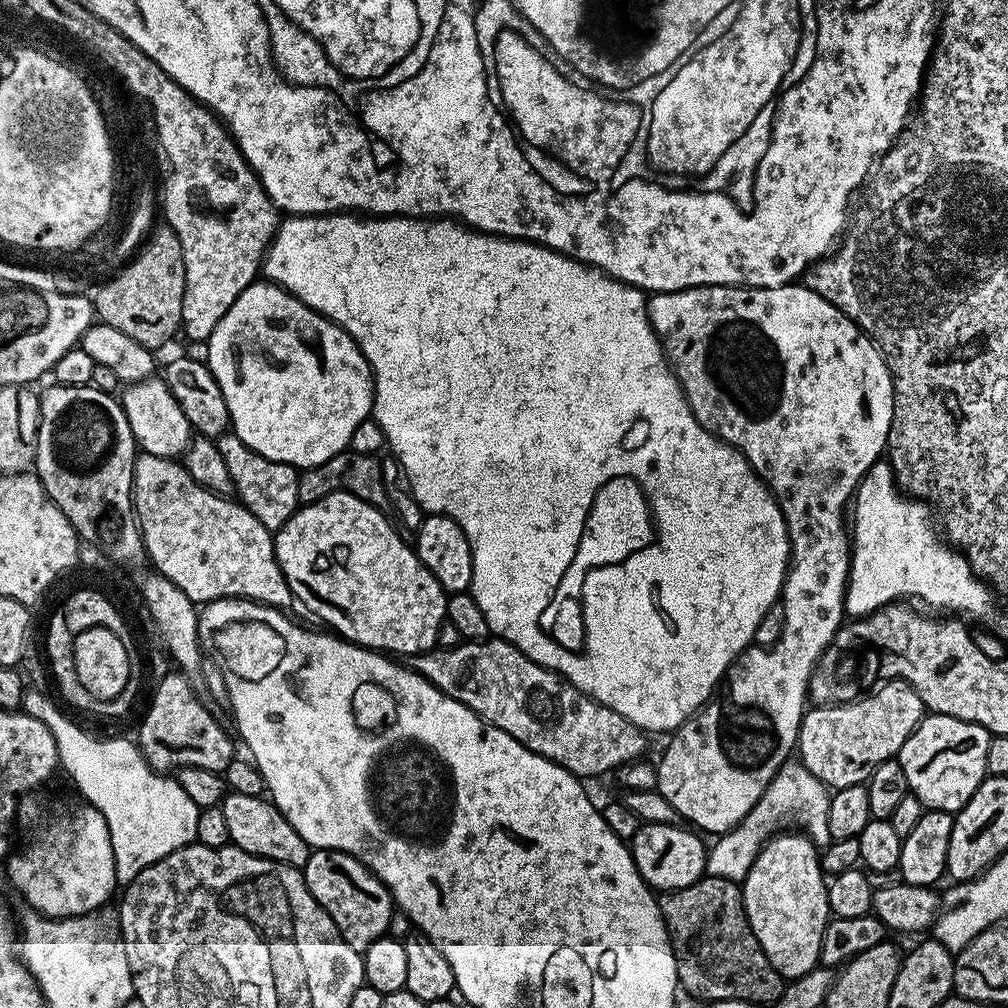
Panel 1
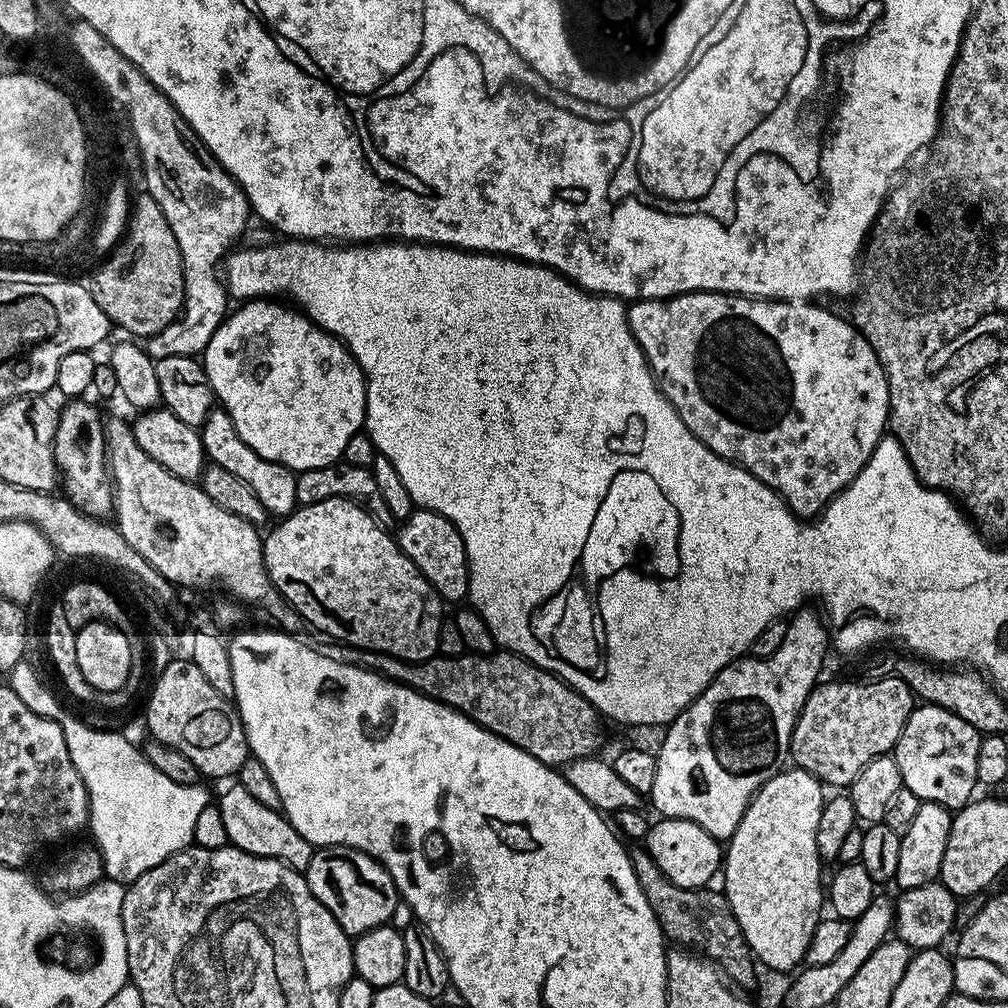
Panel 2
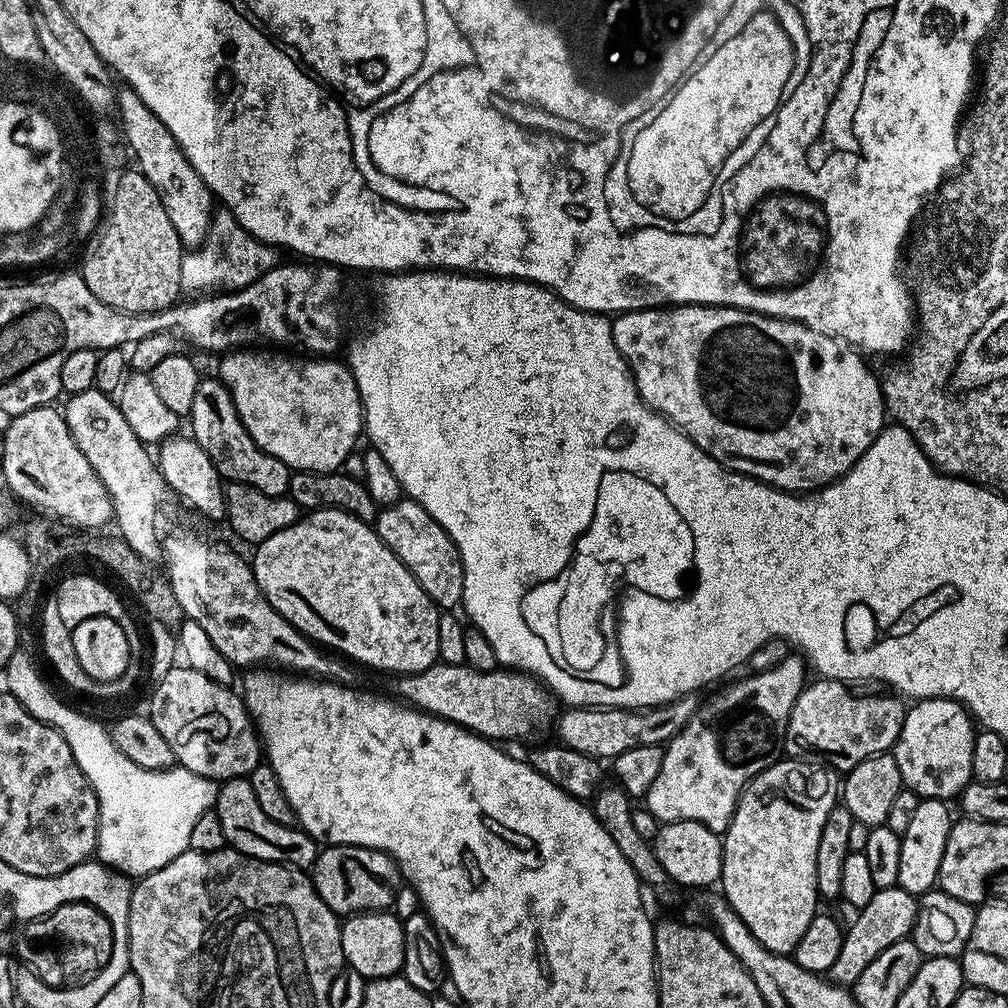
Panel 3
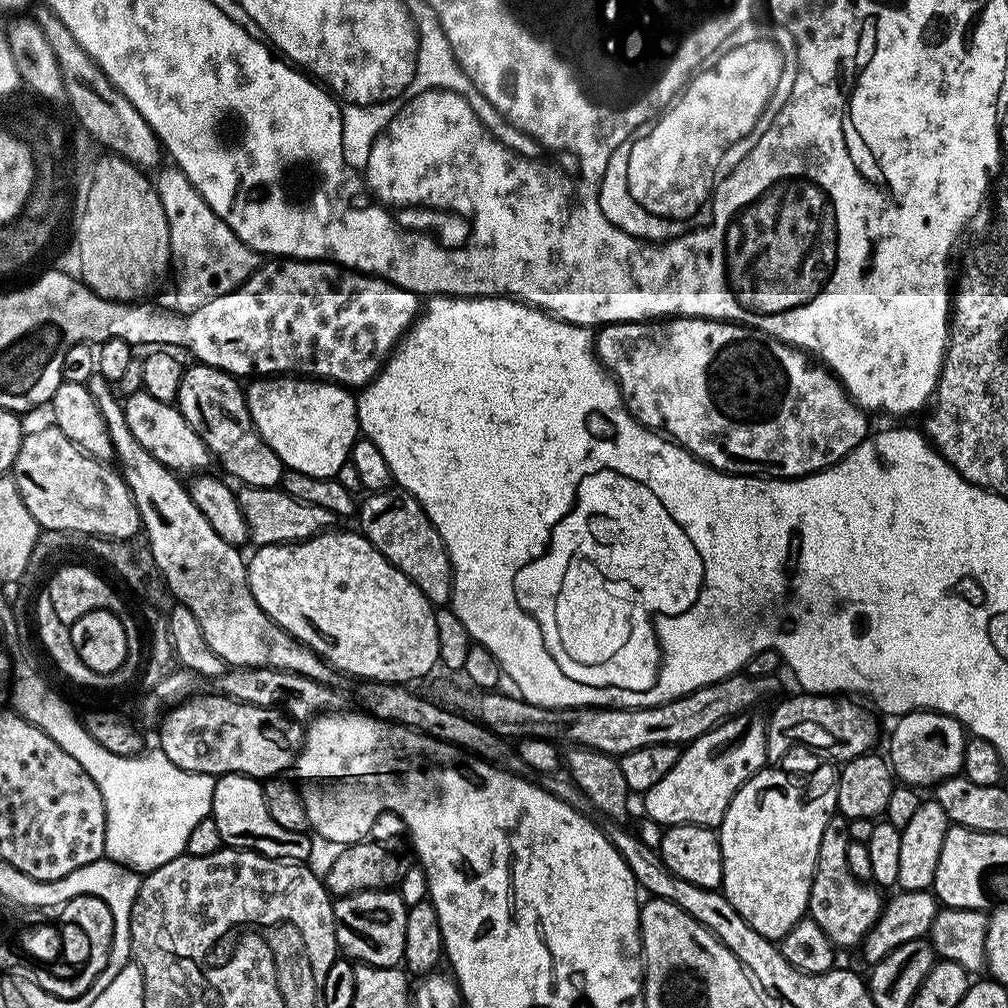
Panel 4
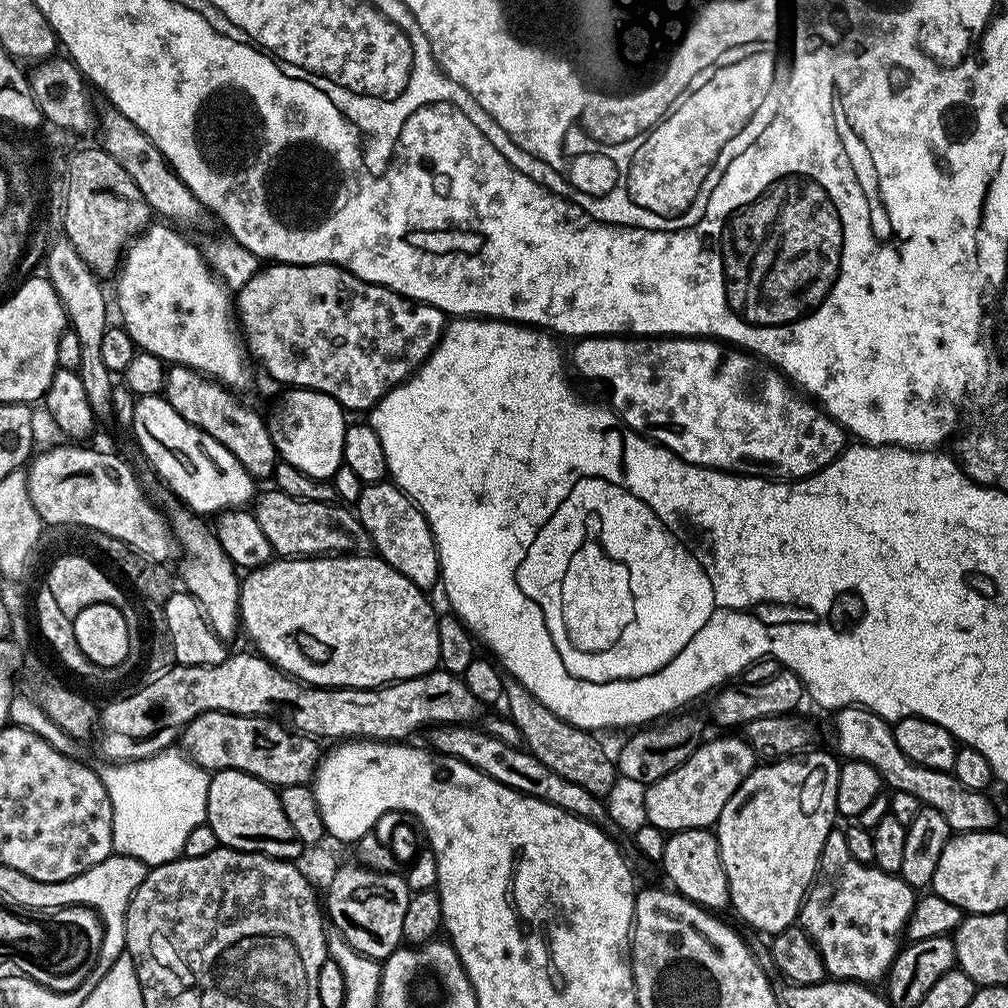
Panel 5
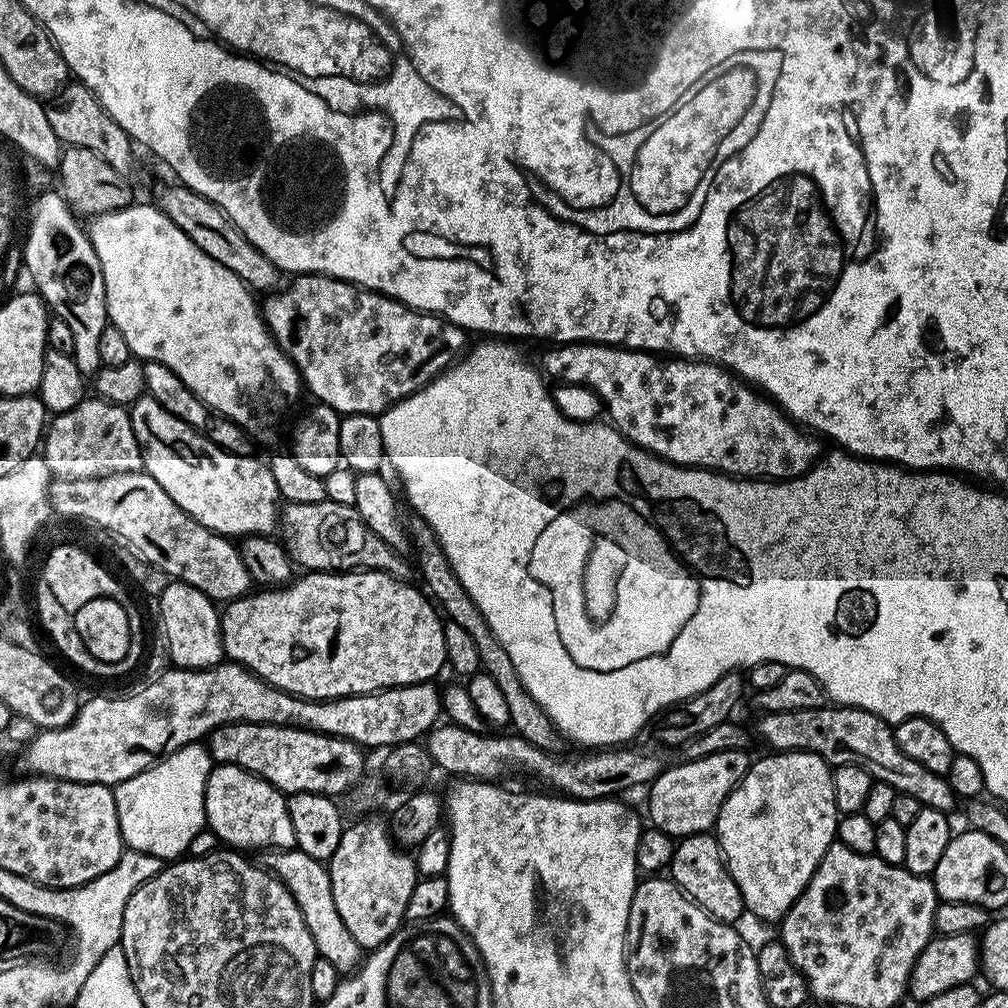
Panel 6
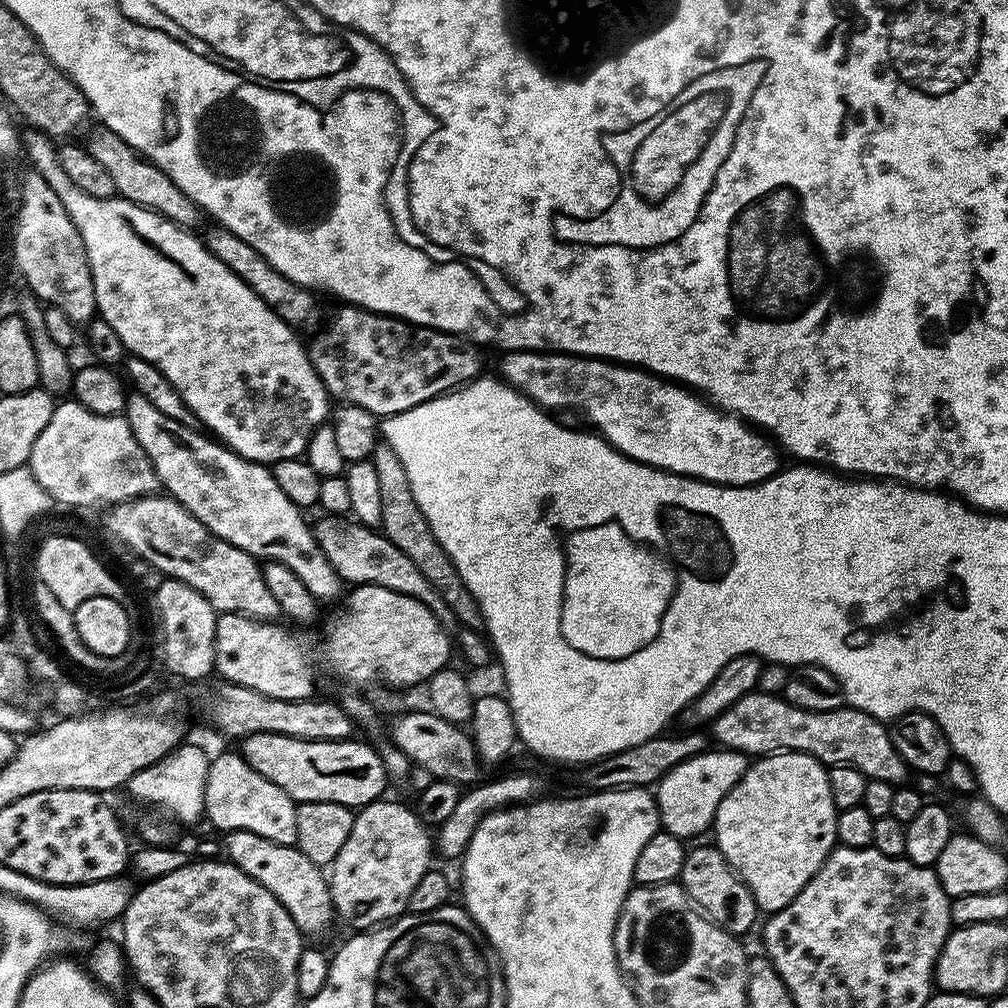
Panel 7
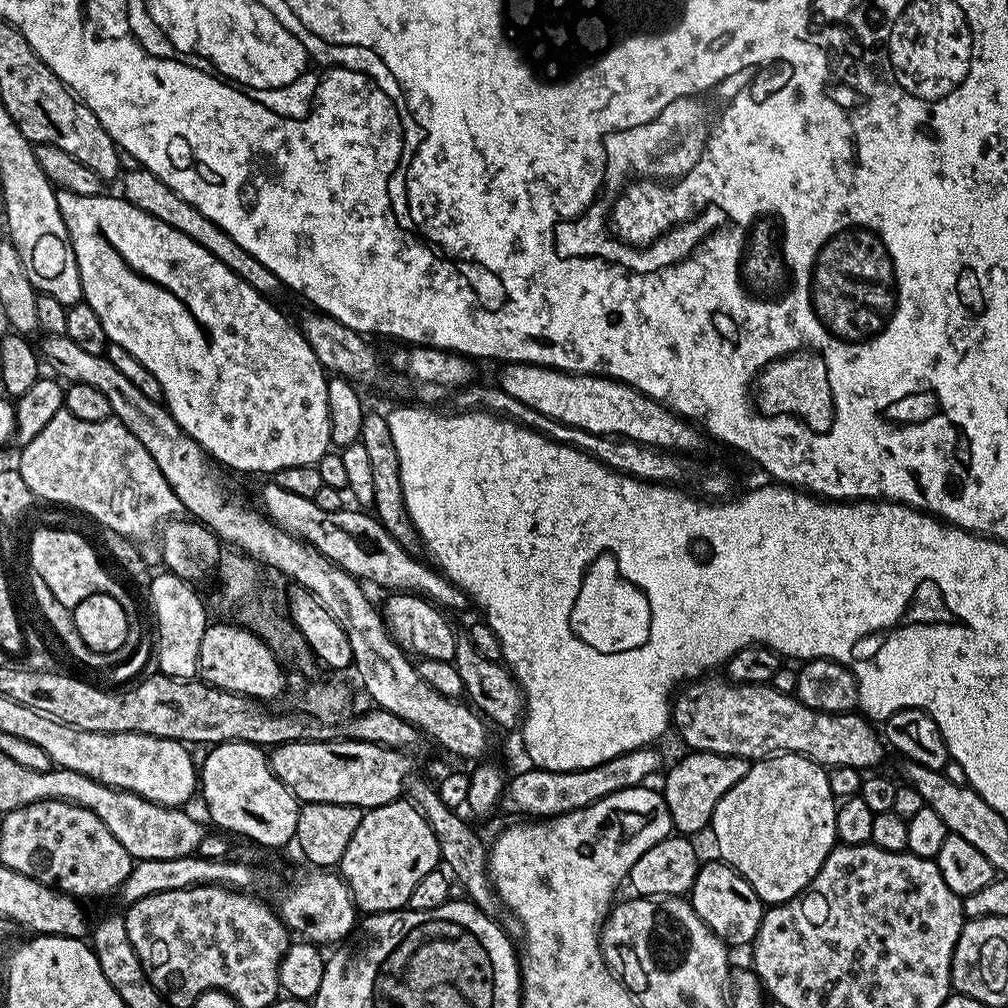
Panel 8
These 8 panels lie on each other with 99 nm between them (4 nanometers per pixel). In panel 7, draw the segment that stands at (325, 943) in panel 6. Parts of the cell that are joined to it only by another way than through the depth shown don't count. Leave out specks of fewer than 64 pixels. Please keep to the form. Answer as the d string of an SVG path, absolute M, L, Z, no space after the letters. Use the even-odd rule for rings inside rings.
M250 830L224 832L222 843L227 859L237 864L242 874L250 874L250 878L266 886L266 890L278 898L305 937L320 936L331 926L334 909L329 877L321 865L310 862L310 858L306 858L299 848L262 838Z

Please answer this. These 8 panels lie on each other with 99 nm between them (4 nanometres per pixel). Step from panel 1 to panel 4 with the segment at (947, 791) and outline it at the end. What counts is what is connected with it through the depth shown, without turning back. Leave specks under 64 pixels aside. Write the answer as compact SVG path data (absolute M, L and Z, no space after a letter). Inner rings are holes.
M917 710L915 712L905 712L903 716L895 721L892 728L892 737L888 740L888 752L886 759L892 766L895 779L899 783L915 786L924 790L924 787L941 784L946 778L961 775L964 767L964 742L966 739L966 729L954 719L941 712L925 712Z

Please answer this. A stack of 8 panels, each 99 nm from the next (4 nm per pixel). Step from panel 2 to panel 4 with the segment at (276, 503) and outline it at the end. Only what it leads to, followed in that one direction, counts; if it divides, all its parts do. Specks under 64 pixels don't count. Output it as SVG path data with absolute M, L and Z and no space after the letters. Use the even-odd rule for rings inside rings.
M189 363L182 374L175 403L186 422L202 438L215 463L221 464L233 481L250 488L275 488L284 479L284 463L266 446L248 413L248 397L241 381L209 364Z

